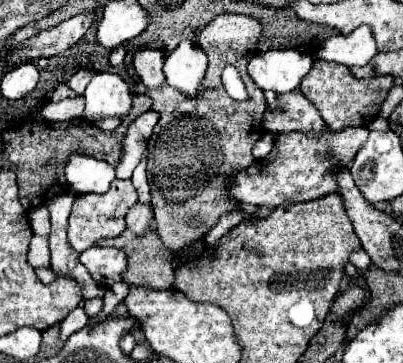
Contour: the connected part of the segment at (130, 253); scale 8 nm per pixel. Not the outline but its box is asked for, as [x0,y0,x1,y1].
[97,228,173,288]

